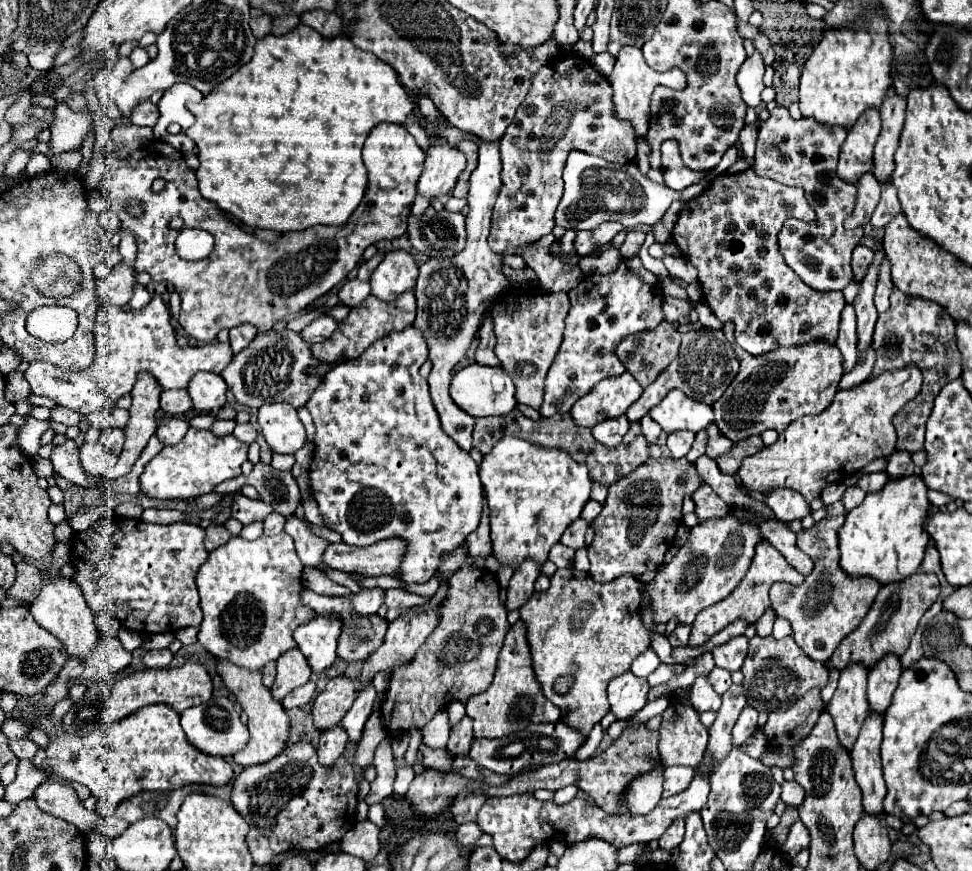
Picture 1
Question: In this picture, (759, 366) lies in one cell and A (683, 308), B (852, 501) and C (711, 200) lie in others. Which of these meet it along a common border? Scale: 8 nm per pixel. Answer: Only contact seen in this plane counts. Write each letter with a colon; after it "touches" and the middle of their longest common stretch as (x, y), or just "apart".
A: apart
B: apart
C: touches (774, 349)

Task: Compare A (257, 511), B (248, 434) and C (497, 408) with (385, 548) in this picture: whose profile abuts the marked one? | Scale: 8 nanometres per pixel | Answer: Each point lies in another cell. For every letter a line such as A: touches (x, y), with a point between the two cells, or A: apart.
A: apart
B: apart
C: apart

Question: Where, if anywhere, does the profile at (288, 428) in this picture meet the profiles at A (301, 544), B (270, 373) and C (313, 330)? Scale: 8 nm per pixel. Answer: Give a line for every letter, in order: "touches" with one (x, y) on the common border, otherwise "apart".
A: apart
B: touches (278, 401)
C: apart

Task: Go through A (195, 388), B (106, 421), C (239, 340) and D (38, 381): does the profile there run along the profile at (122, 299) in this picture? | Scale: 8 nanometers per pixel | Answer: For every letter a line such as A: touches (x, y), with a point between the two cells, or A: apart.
A: apart
B: apart
C: apart
D: touches (113, 305)

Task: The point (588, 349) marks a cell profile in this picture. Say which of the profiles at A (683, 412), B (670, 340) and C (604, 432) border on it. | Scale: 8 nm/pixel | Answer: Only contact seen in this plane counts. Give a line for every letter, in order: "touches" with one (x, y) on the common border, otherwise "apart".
A: apart
B: touches (629, 336)
C: apart

